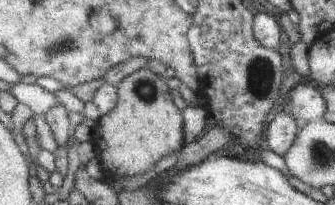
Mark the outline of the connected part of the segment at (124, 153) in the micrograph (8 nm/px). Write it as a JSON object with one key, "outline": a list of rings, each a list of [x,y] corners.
{"outline":[[[138,69],[117,86],[119,88],[118,105],[113,112],[102,115],[100,121],[96,122],[91,140],[95,157],[104,165],[105,177],[110,178],[113,175],[128,178],[152,171],[155,164],[158,164],[164,156],[170,156],[185,146],[185,116],[181,108],[173,102],[171,90],[166,86],[166,82],[160,75],[157,76],[150,70]]]}

